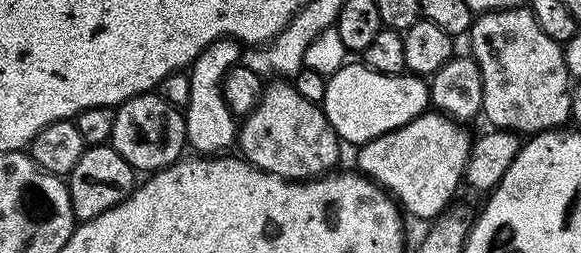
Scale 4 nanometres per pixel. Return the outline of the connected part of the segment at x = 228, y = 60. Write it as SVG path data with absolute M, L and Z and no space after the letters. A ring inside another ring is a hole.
M219 37L210 47L206 47L194 59L187 70L188 106L183 106L184 126L188 136L187 144L192 145L200 155L224 155L228 149L237 144L238 121L233 117L230 107L226 107L226 99L222 95L224 77L233 67L241 64L242 45L230 37Z

